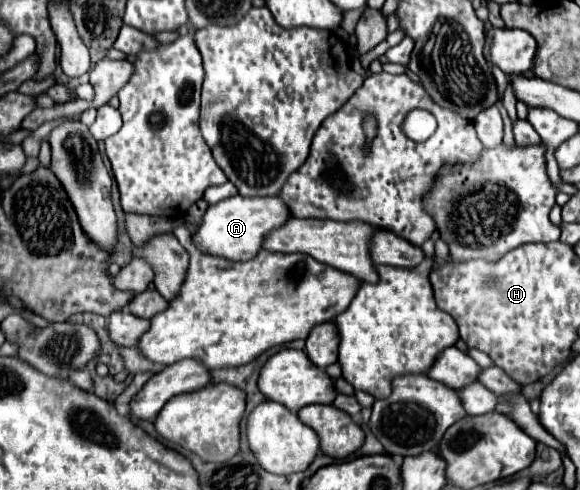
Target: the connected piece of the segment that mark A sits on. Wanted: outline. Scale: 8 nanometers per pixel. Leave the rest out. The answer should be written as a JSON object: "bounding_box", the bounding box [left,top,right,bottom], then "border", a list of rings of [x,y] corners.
{"bounding_box":[193,195,291,261],"border":[[[235,195],[215,205],[209,205],[203,221],[197,227],[193,243],[201,253],[207,253],[207,255],[219,255],[233,261],[249,261],[263,249],[265,233],[281,227],[289,217],[291,213],[283,203],[283,199],[279,197]]]}

